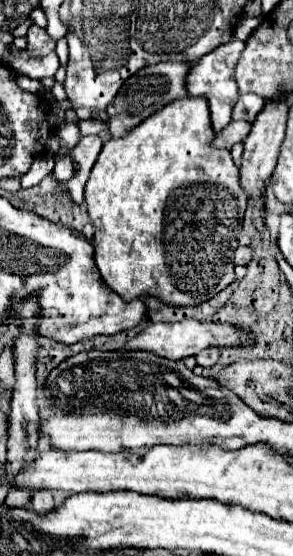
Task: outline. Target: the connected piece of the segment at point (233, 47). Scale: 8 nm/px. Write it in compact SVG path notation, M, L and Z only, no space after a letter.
M231 39L229 43L217 47L215 51L211 51L209 55L201 57L199 63L193 65L193 69L187 75L187 91L189 95L205 95L209 99L209 113L211 113L211 125L213 131L219 133L227 127L227 123L231 121L231 113L233 113L233 103L237 103L237 83L235 83L235 75L233 69L239 61L241 51L245 49L245 41L241 39Z

